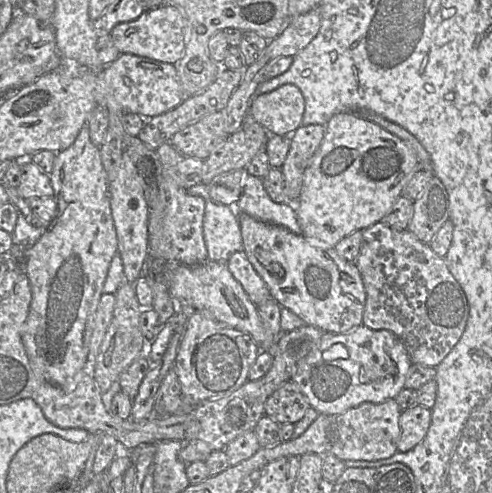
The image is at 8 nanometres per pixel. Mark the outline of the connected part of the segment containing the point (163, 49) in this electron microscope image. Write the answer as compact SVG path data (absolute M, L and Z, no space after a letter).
M162 5L144 12L136 20L117 24L110 33L121 54L129 53L176 64L182 58L187 43L187 20L177 7Z

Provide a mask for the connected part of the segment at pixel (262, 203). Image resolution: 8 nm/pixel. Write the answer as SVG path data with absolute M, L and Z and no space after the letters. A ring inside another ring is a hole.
M251 175L246 177L242 194L234 206L236 212L245 213L265 223L285 227L297 235L302 234L294 205L272 201L262 179Z

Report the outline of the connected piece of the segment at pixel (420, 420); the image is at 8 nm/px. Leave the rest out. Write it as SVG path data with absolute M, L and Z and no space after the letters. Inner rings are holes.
M420 405L403 410L399 418L400 436L397 449L406 452L413 449L426 436L432 419L432 410Z

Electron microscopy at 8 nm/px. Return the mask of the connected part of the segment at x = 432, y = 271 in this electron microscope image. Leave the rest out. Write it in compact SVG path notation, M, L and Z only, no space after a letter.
M380 221L363 230L357 266L366 291L363 325L374 330L392 332L405 346L412 364L437 367L463 336L469 303L461 285L451 274L444 257L437 255L429 244L420 241L407 229L396 230Z

